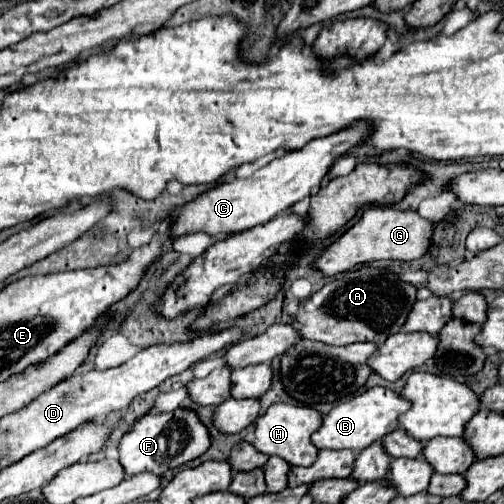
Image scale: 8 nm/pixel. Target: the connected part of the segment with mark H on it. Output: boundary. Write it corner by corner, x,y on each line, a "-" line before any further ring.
275,403
263,415
257,417
255,423
255,439
253,447
265,455
277,455
285,459
289,465
309,467
317,459
317,449
311,445
311,435
319,429
323,415
305,405
293,403

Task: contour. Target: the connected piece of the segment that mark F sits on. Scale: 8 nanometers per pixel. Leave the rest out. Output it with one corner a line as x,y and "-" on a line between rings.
175,409
171,413
141,417
131,427
131,431
127,431
119,441
119,463
125,469
125,477
143,471
163,475
169,469
189,463
191,459
197,459
207,449
209,449
207,427
199,421
199,417
193,411

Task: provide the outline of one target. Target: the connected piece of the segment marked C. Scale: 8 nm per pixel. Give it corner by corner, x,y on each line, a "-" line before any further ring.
361,121
345,131
333,133
329,137
313,139
303,149
287,153
279,159
273,159
269,165
261,167
247,179
233,179
231,183
221,183
193,201
179,207
175,213
171,213
169,219
169,235
171,237
183,237
189,233
205,233
205,235
219,235
227,233
233,235
237,231
245,231
255,225
263,225
271,219
275,219
279,213
287,211
293,203
309,197
319,189
321,179
327,175
329,167
335,159
345,155
349,149
357,147
369,133
369,125
363,125

